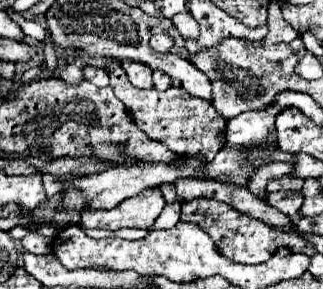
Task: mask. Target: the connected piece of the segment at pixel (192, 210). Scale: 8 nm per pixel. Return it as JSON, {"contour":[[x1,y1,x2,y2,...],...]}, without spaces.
{"contour":[[210,199,188,201,186,205,182,205,182,221,202,227,212,237,214,245,218,247,218,251,224,257,234,259,234,261,238,259,238,263,242,263,242,265,264,263,278,247,288,247,292,253,300,253,306,247,306,241,298,233,282,235,276,229,270,229,262,221,254,221,254,219,246,217,244,213,236,213,230,205,220,203,220,201,210,201]]}

